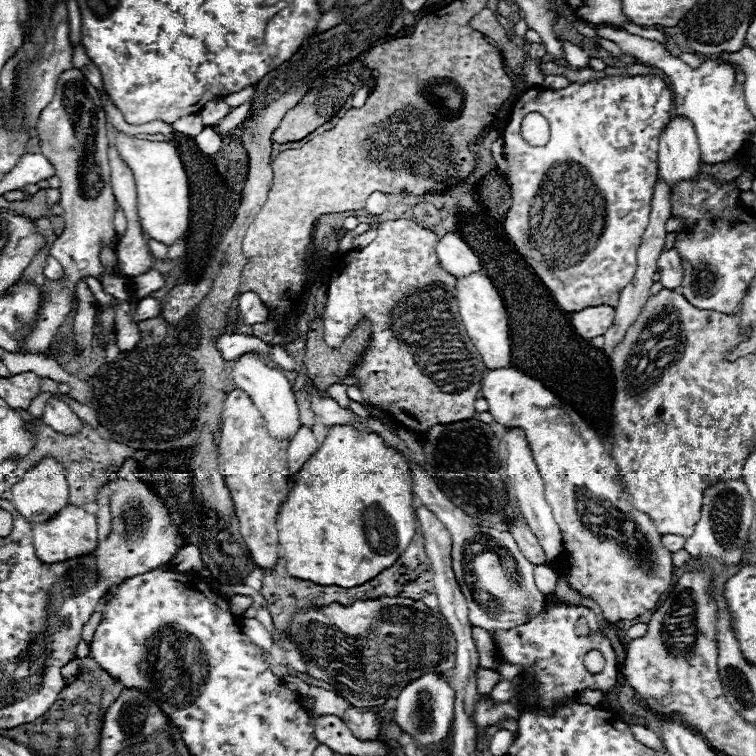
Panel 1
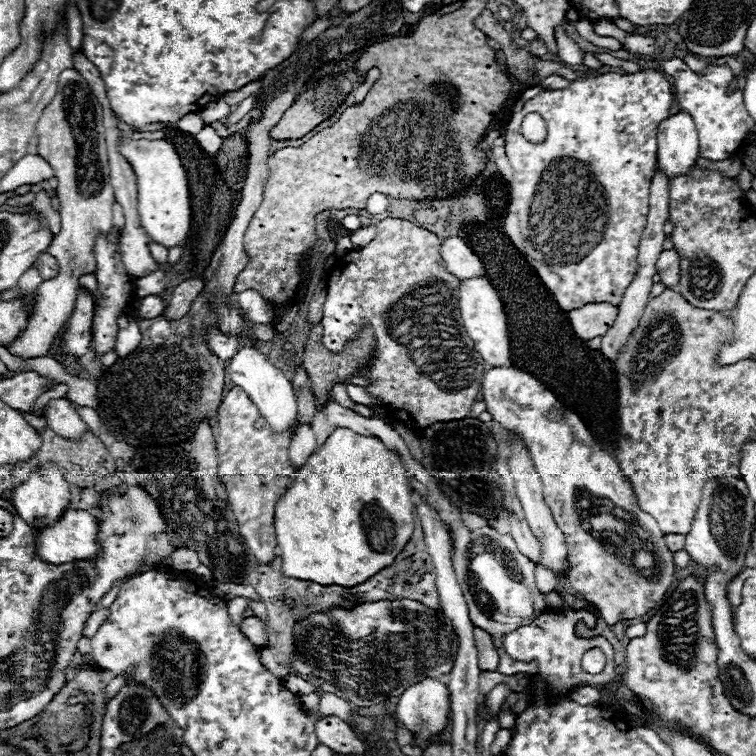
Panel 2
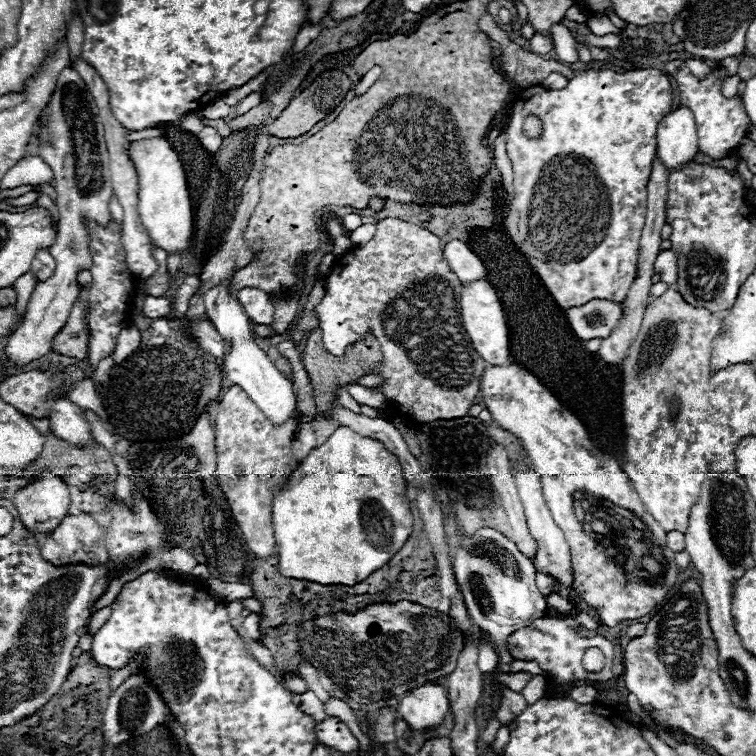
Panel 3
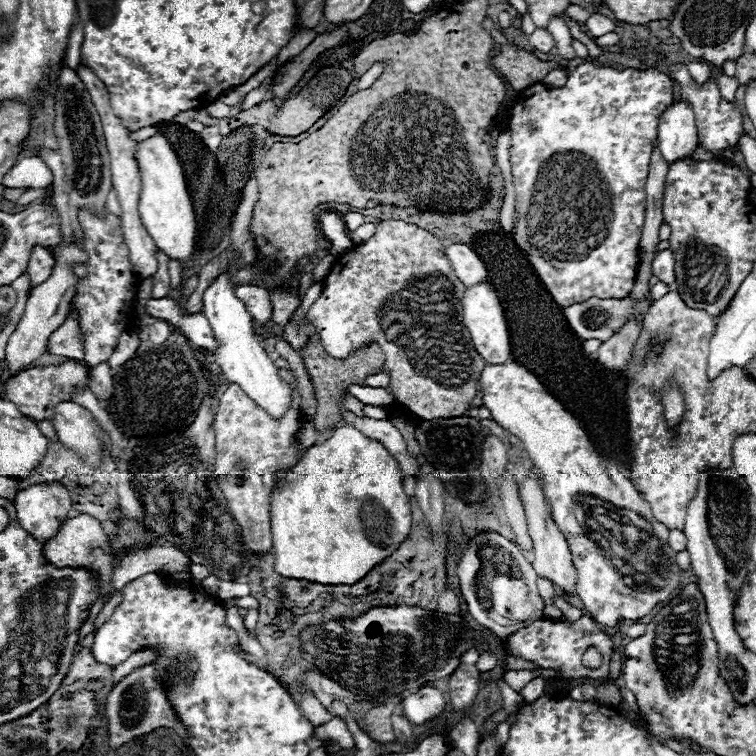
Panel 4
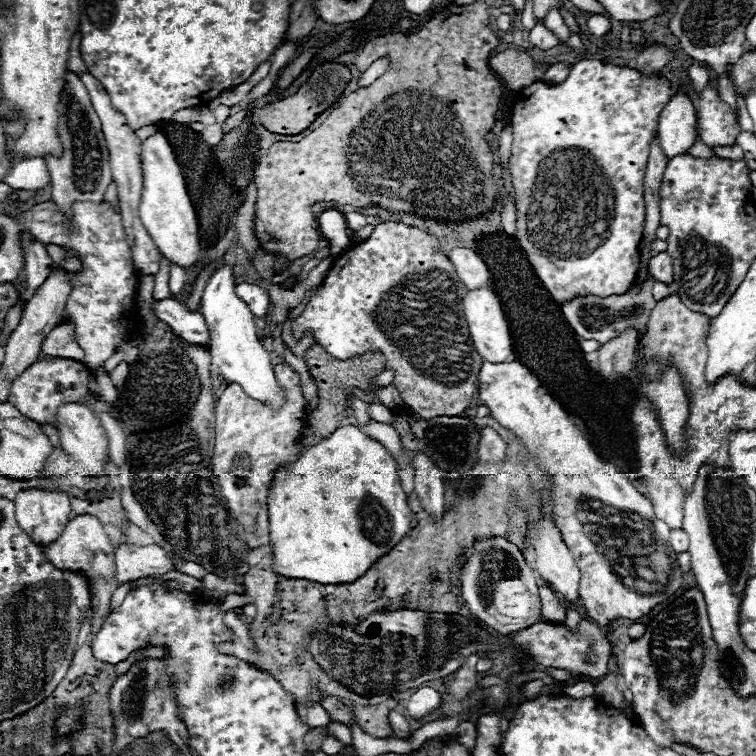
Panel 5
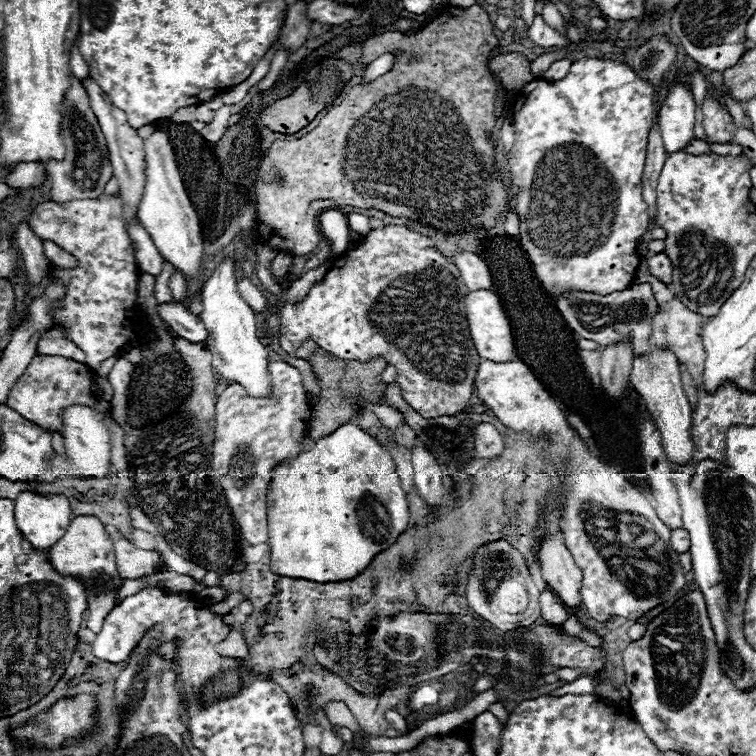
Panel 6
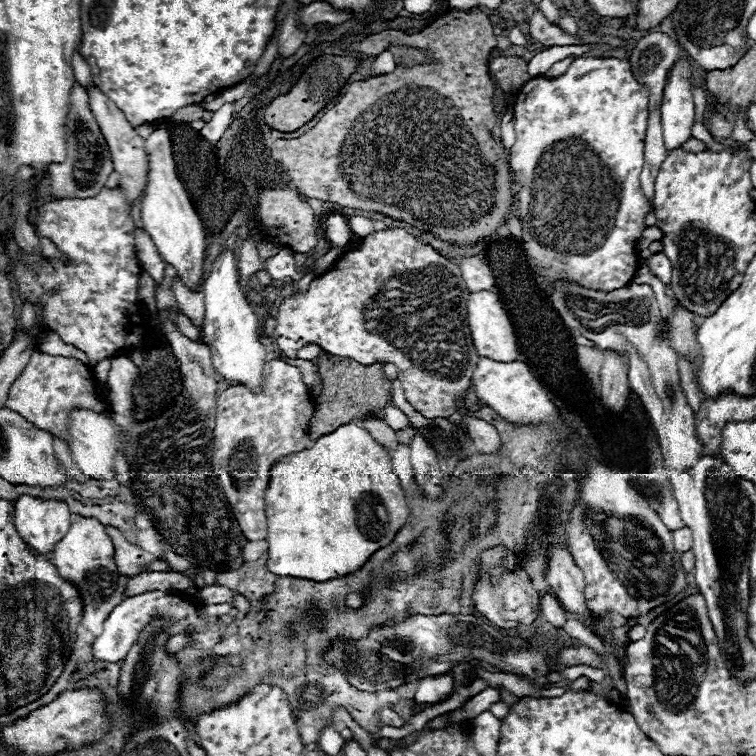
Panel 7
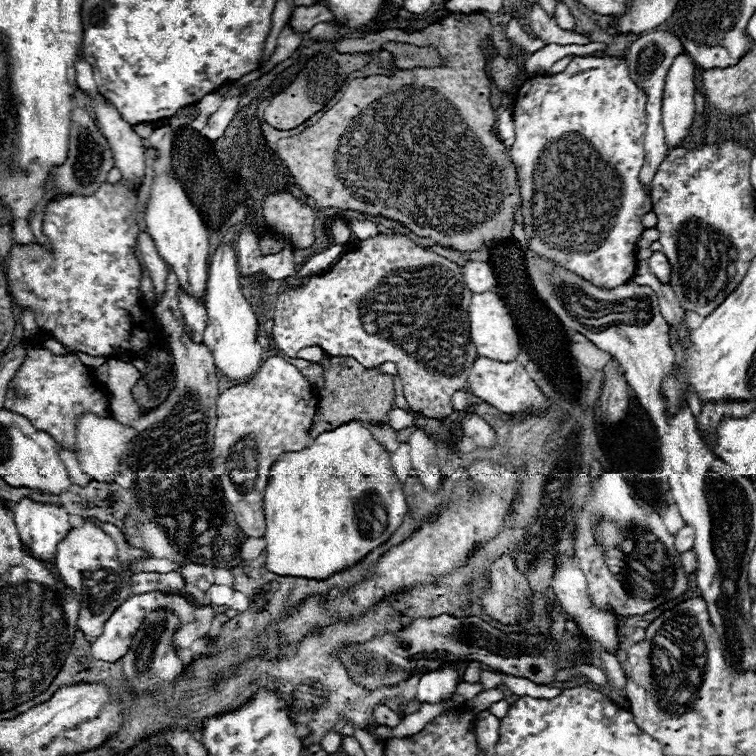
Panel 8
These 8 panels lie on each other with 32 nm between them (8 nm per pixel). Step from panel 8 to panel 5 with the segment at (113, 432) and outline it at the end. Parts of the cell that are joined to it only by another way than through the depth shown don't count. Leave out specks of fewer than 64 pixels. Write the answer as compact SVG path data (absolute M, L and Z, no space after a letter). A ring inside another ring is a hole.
M62 404L56 416L62 448L92 474L100 474L108 458L108 438L100 420L82 404Z

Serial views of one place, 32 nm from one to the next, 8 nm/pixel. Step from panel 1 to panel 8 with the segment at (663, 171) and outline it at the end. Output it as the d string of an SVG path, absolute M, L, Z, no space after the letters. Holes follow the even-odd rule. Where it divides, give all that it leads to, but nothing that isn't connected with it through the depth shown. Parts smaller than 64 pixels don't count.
M680 54L668 70L662 100L662 126L668 148L678 146L690 134L694 122L694 92L696 78L692 60Z

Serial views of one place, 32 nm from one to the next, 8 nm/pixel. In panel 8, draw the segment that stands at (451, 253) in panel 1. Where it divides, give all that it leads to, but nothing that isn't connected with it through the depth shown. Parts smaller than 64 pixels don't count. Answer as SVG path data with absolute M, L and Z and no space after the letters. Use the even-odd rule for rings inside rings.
M470 260L466 266L462 266L462 272L464 272L464 282L472 292L486 292L492 290L492 286L496 286L492 268L486 262Z

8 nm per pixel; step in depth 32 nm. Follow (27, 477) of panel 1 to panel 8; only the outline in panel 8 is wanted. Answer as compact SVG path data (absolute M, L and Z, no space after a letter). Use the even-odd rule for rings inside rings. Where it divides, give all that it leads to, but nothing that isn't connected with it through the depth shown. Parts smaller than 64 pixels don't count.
M22 498L14 508L14 522L20 540L32 552L32 556L50 560L56 546L70 530L70 514L64 506L38 504L30 498Z

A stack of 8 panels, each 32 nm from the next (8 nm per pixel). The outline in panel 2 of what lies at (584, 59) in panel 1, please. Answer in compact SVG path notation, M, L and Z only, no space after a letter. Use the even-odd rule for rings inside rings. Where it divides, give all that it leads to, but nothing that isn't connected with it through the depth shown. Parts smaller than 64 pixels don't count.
M556 28L556 42L558 42L558 56L560 60L564 60L570 66L582 64L584 62L584 52L580 50L580 46L576 42L572 42L564 30Z

